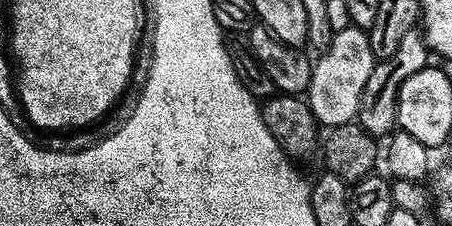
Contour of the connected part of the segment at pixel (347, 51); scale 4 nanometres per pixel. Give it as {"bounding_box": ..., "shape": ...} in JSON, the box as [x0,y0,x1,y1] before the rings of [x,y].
{"bounding_box":[307,25,375,128],"shape":[[[355,25],[338,30],[334,33],[329,47],[320,51],[318,58],[321,59],[313,62],[307,91],[307,103],[311,113],[325,128],[354,121],[359,100],[363,96],[363,88],[367,88],[367,76],[371,76],[375,65],[368,33]]]}

